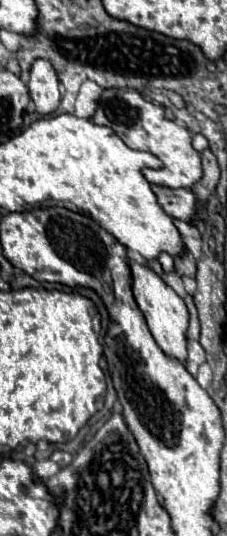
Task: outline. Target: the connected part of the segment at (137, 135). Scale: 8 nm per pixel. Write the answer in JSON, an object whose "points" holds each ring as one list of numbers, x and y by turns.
{"points":[[105,88,97,104,97,110,91,116,91,122,109,126,129,148,151,152,163,162,163,166,157,170,145,168,143,176,147,178,147,182,167,188,191,188,195,182,199,182,201,156,191,146,191,132,175,120,169,120,165,116,163,106,155,106,153,102,145,100,137,90]]}

